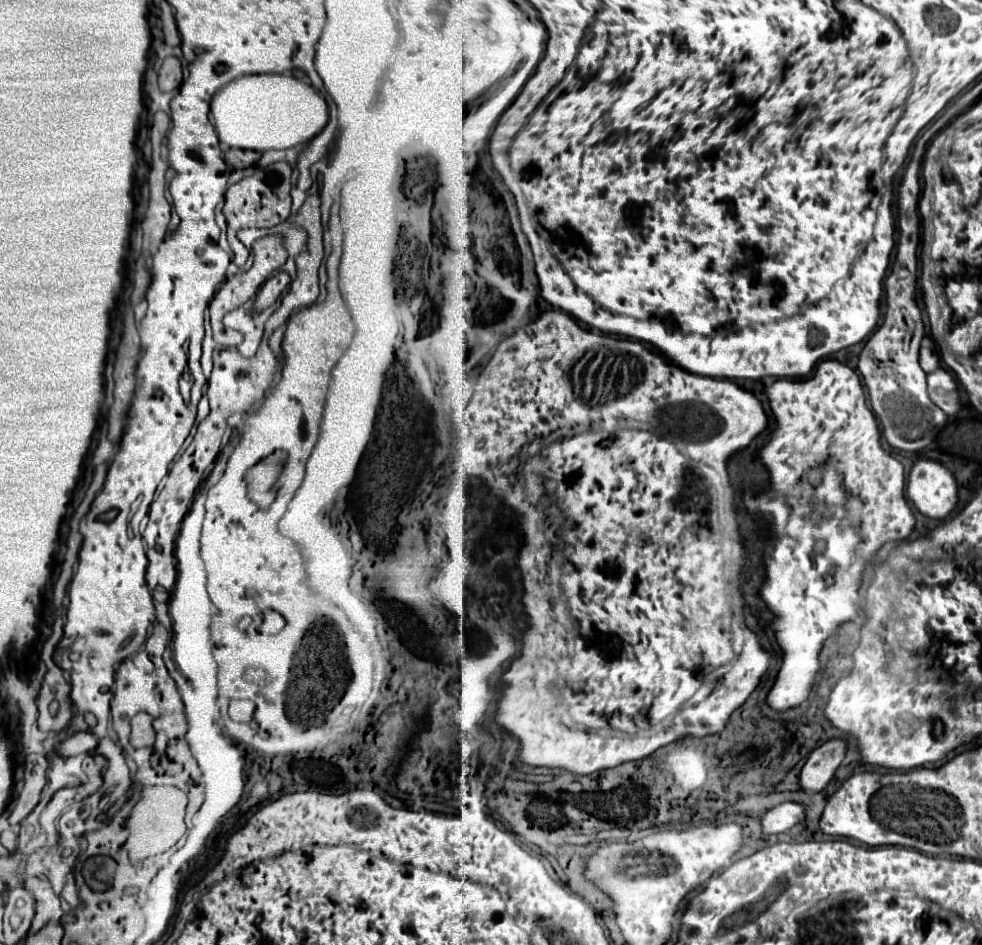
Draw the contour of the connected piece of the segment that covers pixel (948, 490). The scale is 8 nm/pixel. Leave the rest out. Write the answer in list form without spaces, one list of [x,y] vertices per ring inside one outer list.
[[[917,459],[907,477],[905,497],[921,515],[943,521],[957,511],[957,481],[941,463]]]

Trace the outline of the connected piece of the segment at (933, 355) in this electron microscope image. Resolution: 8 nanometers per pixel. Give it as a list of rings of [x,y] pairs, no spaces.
[[[923,337],[921,341],[921,347],[919,347],[919,365],[923,371],[933,371],[939,365],[939,355],[937,355],[937,349],[935,349],[935,343],[931,337]]]

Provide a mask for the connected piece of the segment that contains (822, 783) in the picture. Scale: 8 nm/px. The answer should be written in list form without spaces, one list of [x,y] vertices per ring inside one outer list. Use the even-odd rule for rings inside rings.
[[[829,739],[827,743],[811,751],[799,773],[799,787],[805,793],[821,793],[833,779],[837,767],[845,757],[845,751],[847,743],[843,739]]]

